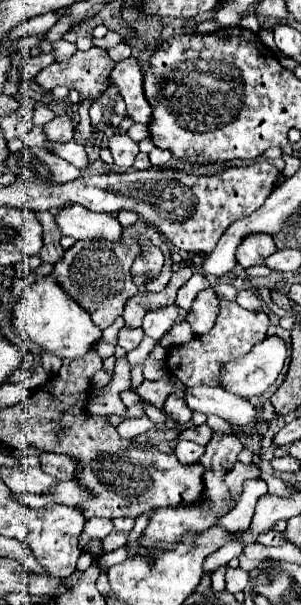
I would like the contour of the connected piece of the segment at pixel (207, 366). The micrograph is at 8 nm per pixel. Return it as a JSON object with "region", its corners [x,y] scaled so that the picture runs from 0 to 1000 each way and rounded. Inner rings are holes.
{"region":[[[731,491],[731,521],[724,521],[704,547],[684,554],[651,554],[618,570],[571,574],[565,587],[558,587],[558,613],[571,620],[585,620],[625,640],[638,640],[638,636],[718,636],[724,640],[738,607],[791,590],[811,590],[817,583],[831,583],[831,577],[850,567],[877,564],[884,531],[897,531],[897,527],[877,514],[824,514],[824,511],[804,511],[797,504]]]}

